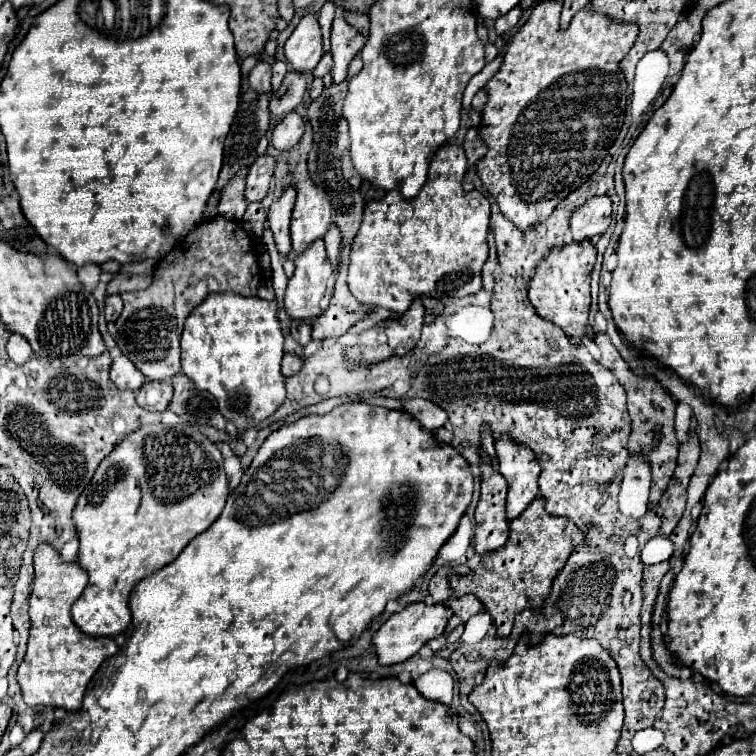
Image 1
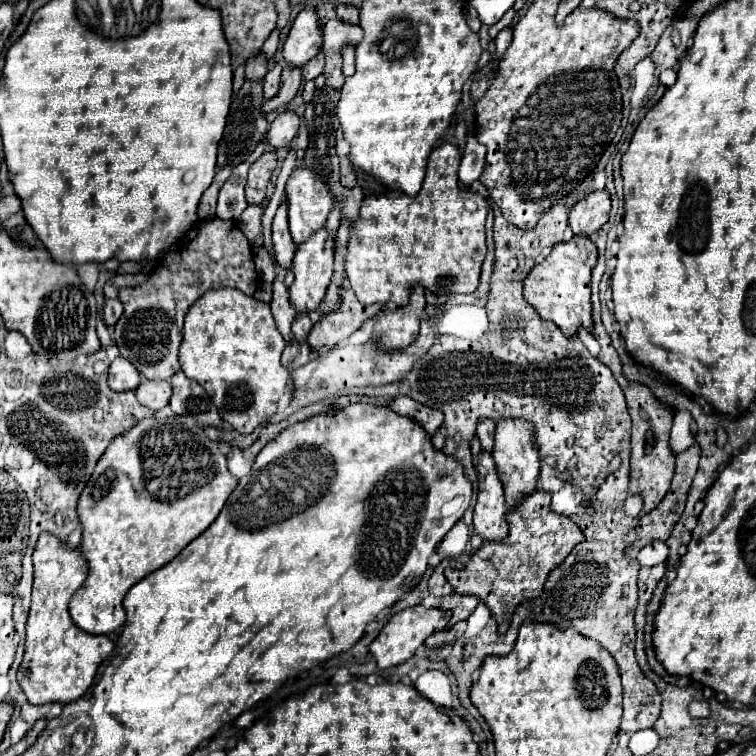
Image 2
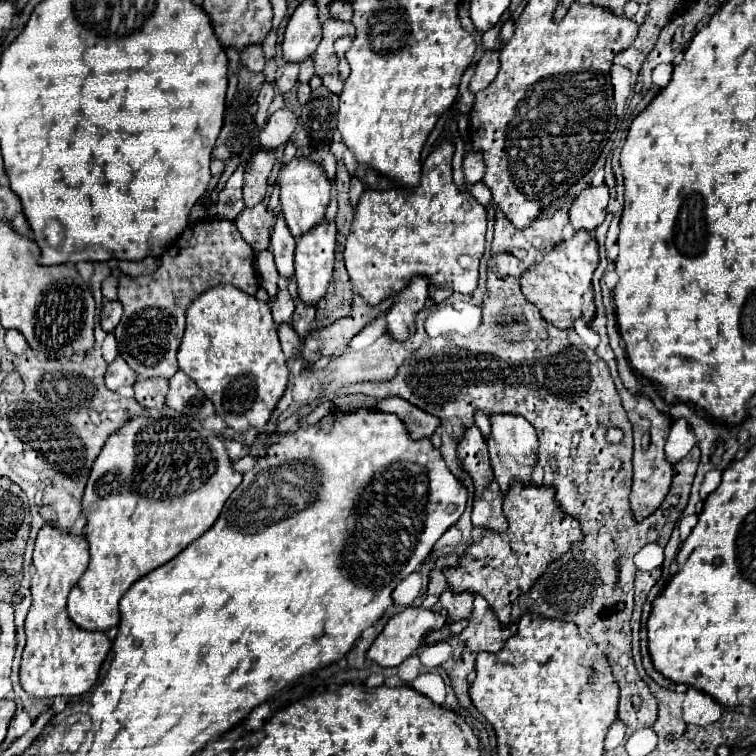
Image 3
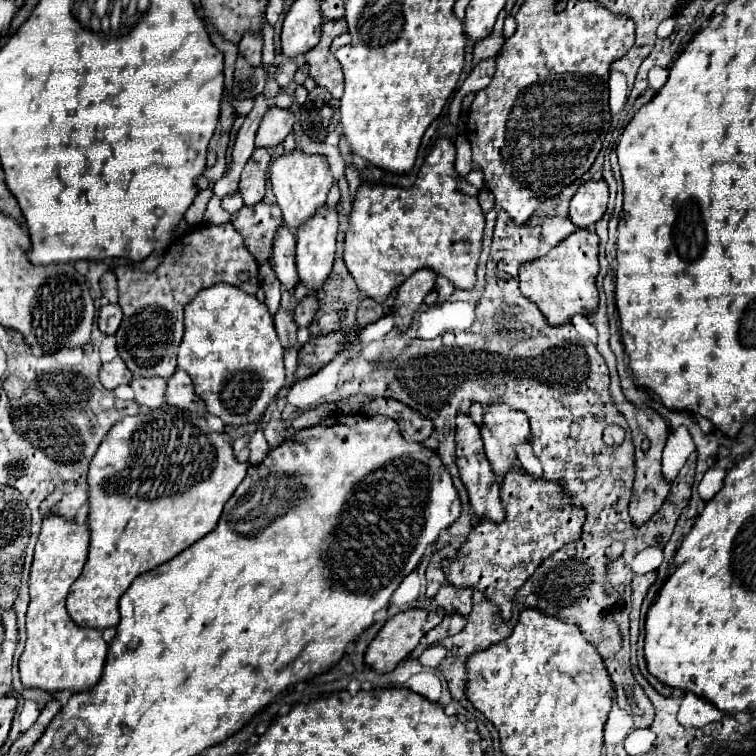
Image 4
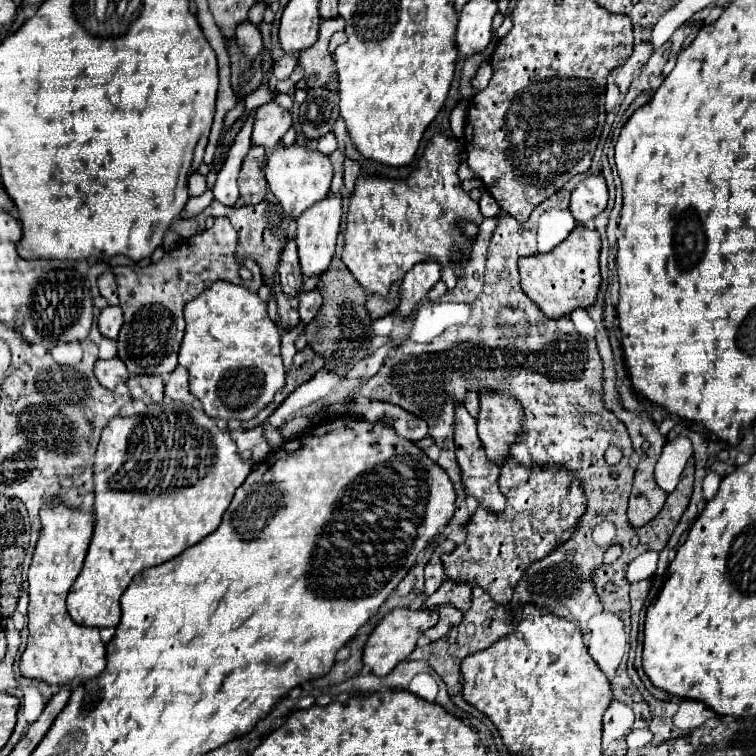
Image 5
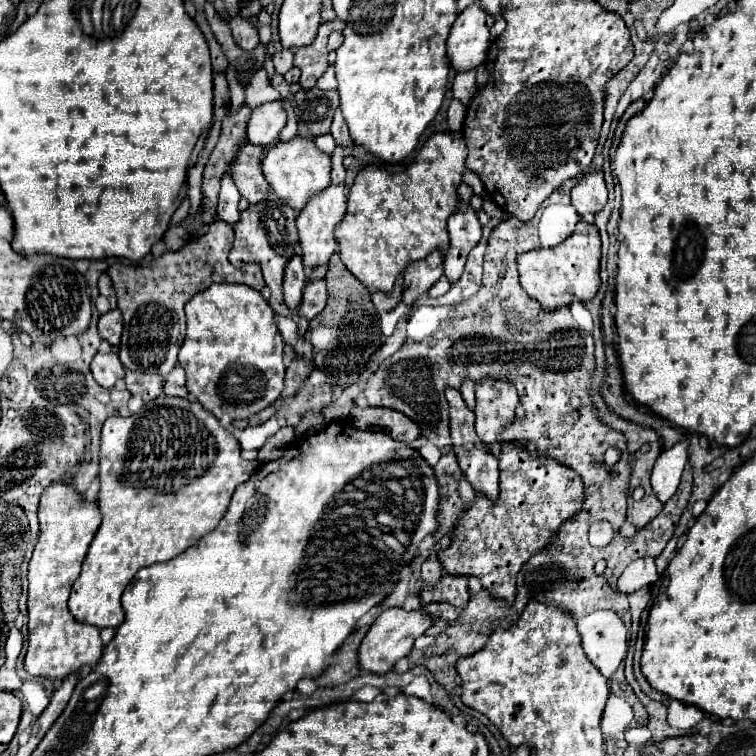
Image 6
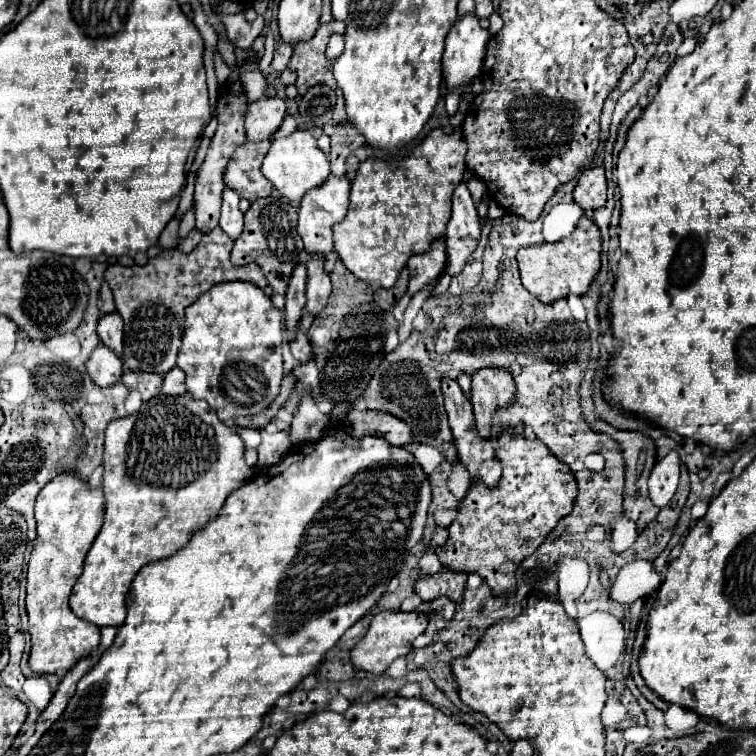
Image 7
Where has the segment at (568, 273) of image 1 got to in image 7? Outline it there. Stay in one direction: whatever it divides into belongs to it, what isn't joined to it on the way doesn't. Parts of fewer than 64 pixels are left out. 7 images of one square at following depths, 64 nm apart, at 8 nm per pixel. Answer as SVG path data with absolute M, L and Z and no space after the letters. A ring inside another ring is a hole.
M582 216L572 236L554 244L522 248L516 260L520 266L522 286L540 302L554 304L562 298L568 298L570 294L582 296L588 292L590 284L596 280L596 274L600 270L600 230L590 218Z

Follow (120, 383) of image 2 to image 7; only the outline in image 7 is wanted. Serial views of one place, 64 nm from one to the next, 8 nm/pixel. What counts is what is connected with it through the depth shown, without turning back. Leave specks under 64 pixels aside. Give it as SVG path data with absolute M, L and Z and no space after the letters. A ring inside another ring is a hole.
M100 346L92 352L92 356L86 362L86 368L88 368L88 374L92 376L92 380L102 388L114 386L122 378L122 372L124 372L124 366L122 366L122 360L118 358L118 354L114 354L112 350L108 350L104 346Z

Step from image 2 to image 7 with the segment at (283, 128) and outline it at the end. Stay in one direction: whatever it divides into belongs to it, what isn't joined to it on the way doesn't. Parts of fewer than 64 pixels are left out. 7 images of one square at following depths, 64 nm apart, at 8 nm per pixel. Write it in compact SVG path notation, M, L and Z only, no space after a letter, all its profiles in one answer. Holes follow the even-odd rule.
M262 98L258 102L248 104L246 112L246 136L250 142L260 140L272 140L274 132L280 128L286 116L284 100L274 98Z

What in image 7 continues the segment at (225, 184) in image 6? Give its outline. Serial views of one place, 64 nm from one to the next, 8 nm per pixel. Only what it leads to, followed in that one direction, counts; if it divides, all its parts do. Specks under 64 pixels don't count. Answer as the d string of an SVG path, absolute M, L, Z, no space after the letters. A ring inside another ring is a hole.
M224 188L222 194L222 212L220 212L220 228L224 232L228 232L228 236L236 238L242 232L242 212L238 210L238 200L240 196L236 192L232 192L232 188Z

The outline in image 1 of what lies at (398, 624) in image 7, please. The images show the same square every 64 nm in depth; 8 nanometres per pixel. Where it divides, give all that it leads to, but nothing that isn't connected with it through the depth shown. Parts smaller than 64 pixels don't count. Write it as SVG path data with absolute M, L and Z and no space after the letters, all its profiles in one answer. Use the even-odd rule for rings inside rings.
M414 602L408 604L404 610L392 614L374 634L374 646L378 654L378 662L384 666L398 664L414 656L428 640L440 636L448 624L448 620L454 616L454 612L446 604L424 604L424 602Z

